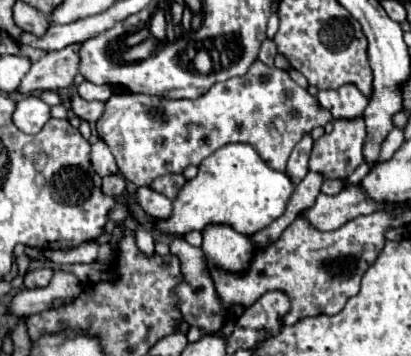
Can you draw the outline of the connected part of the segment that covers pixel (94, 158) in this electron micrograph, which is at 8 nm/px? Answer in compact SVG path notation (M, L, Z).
M98 140L96 144L92 144L90 162L92 162L92 168L96 170L98 176L110 176L110 174L118 172L116 160L114 160L110 148L106 148L106 144L102 140Z

